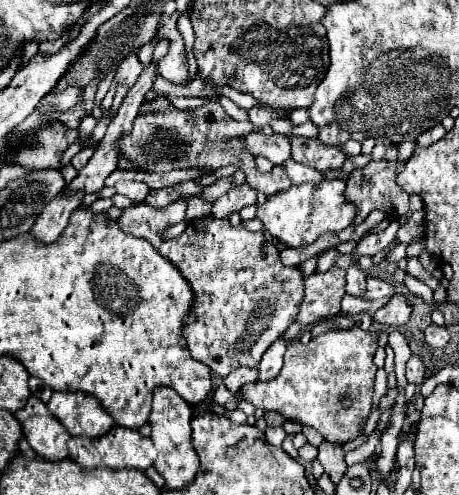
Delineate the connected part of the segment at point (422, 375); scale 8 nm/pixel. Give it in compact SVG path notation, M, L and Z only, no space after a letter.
M411 355L411 359L407 361L407 383L421 385L425 379L427 379L427 371L423 359L419 355Z

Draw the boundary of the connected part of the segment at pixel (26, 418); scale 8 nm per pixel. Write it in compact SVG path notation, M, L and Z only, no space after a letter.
M31 395L31 401L15 413L23 427L23 435L35 453L49 461L63 461L69 457L67 441L71 435L67 429L49 413L47 405Z

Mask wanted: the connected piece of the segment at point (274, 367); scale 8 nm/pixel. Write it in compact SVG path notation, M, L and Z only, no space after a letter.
M279 337L279 339L263 353L263 359L261 359L259 367L257 367L261 381L269 381L269 379L273 379L273 377L279 373L279 369L283 367L285 347L287 347L287 343Z

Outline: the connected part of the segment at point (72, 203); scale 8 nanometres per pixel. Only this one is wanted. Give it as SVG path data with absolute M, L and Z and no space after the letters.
M57 195L45 209L43 213L35 219L35 225L31 227L31 235L33 239L37 241L43 241L43 243L53 243L61 231L67 227L67 221L69 221L69 215L81 205L81 199L83 195L77 195L77 197L71 197L71 199L65 199Z

